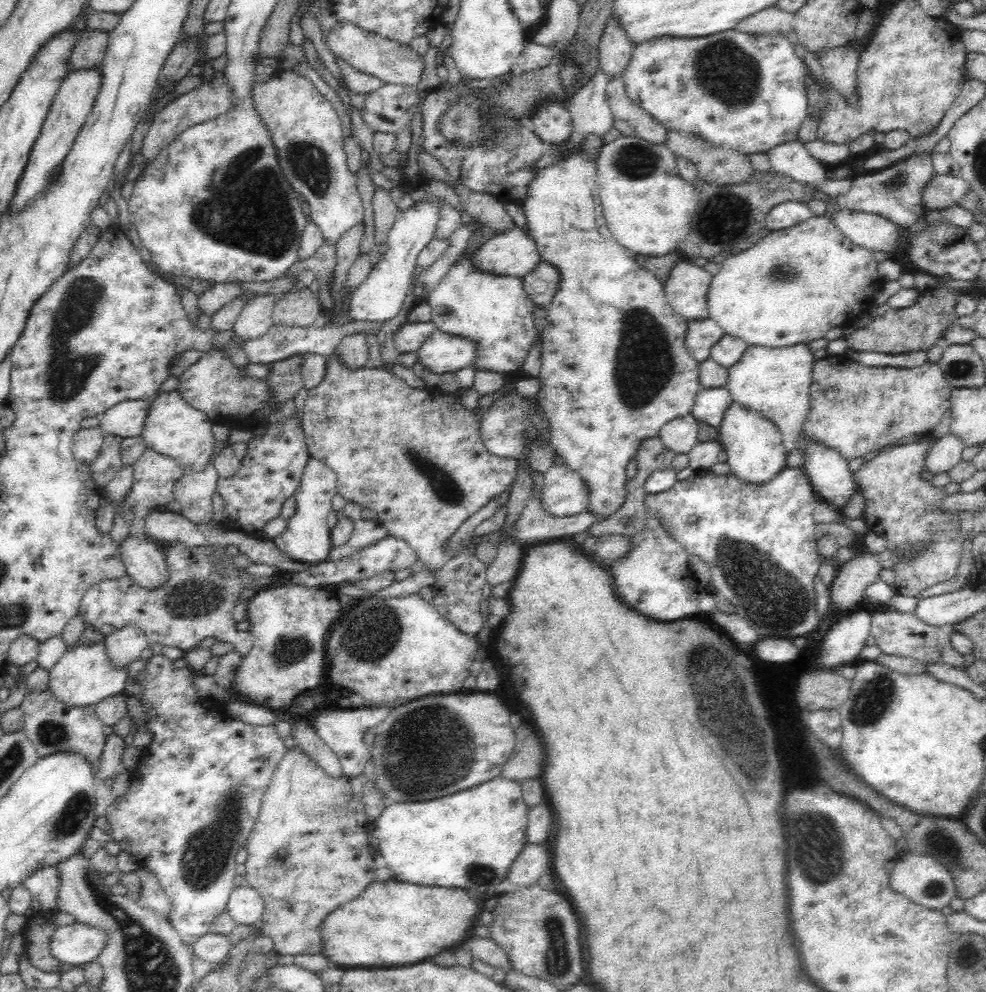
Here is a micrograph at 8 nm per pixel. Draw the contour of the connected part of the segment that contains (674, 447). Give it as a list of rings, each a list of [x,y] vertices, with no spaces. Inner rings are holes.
[[[691,415],[675,418],[667,422],[658,436],[668,450],[677,454],[688,454],[698,444],[698,421]]]

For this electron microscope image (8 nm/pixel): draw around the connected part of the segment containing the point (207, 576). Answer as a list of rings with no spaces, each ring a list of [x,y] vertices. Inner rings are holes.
[[[170,544],[166,550],[164,550],[164,557],[166,557],[166,563],[168,563],[168,582],[162,586],[162,588],[156,588],[156,590],[146,590],[141,586],[138,586],[127,574],[124,574],[122,578],[118,580],[102,580],[98,584],[94,584],[88,592],[84,593],[79,606],[79,614],[83,618],[83,622],[86,626],[89,626],[92,630],[96,630],[102,636],[110,636],[118,628],[132,623],[144,631],[144,634],[148,637],[149,642],[158,642],[164,646],[173,646],[180,648],[183,652],[190,649],[194,649],[196,643],[202,638],[215,637],[218,640],[224,640],[224,642],[230,642],[234,646],[234,650],[240,653],[243,657],[252,650],[252,633],[248,631],[238,631],[235,627],[237,623],[232,617],[232,611],[236,604],[236,596],[242,590],[242,586],[246,580],[246,572],[228,572],[224,576],[220,576],[213,570],[211,562],[222,553],[223,547],[214,546],[211,549],[202,549],[200,546],[188,548],[183,544]]]

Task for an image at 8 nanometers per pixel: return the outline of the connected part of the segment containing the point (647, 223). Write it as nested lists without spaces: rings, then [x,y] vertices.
[[[622,135],[599,150],[597,185],[599,199],[612,237],[633,255],[664,256],[678,250],[691,232],[698,195],[692,184],[682,180],[676,166],[676,154],[665,143],[653,143],[639,136]]]

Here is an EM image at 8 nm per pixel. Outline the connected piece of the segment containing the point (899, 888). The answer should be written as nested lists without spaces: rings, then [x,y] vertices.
[[[906,851],[890,872],[890,887],[913,903],[929,909],[941,909],[956,896],[956,883],[952,873],[940,861],[930,855],[918,855]]]

